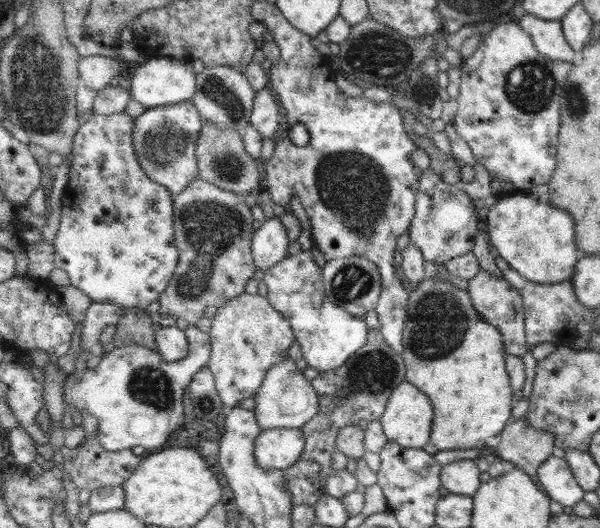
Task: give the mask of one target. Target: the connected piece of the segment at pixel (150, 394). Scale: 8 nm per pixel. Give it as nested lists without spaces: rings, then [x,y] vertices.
[[[188,325],[188,328],[185,330],[185,335],[188,341],[188,354],[184,359],[180,361],[176,361],[174,363],[168,363],[168,361],[161,360],[161,357],[152,351],[147,351],[146,348],[142,345],[128,345],[123,347],[115,347],[112,349],[112,352],[107,354],[102,354],[102,362],[99,363],[96,367],[92,369],[86,369],[81,378],[76,378],[74,373],[70,374],[69,377],[65,376],[66,382],[64,382],[64,401],[65,405],[69,405],[69,407],[76,407],[82,413],[82,410],[88,410],[92,416],[98,418],[98,438],[100,438],[100,444],[104,446],[104,449],[107,449],[111,452],[119,452],[123,449],[131,449],[131,450],[149,450],[158,449],[158,447],[162,447],[166,441],[168,441],[168,435],[174,431],[174,429],[178,429],[180,426],[184,424],[185,414],[184,414],[184,393],[186,393],[186,389],[190,385],[192,378],[200,369],[206,366],[206,363],[209,362],[211,357],[211,348],[209,335],[204,334],[204,331],[200,331],[196,325]]]

